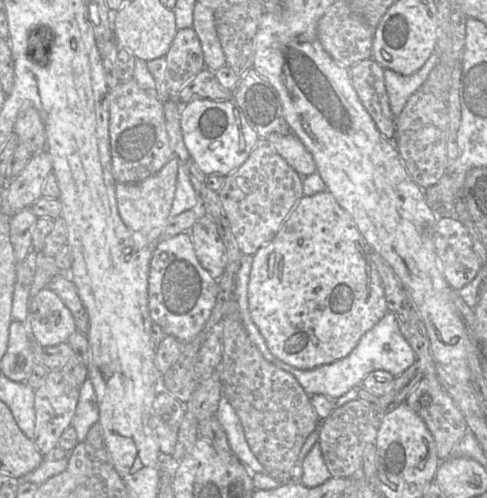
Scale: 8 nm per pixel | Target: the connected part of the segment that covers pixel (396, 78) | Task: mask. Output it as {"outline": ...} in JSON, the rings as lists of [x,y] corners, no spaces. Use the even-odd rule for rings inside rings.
{"outline":[[[434,52],[424,66],[412,75],[404,76],[391,69],[384,69],[384,80],[392,114],[397,118],[410,96],[422,87],[431,70],[436,66]]]}

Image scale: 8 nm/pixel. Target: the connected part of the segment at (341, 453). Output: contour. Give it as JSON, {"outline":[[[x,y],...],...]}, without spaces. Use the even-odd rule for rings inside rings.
{"outline":[[[359,399],[334,408],[331,414],[321,420],[318,442],[324,462],[333,478],[350,478],[362,468],[362,457],[368,444],[376,444],[376,436],[381,422],[380,415]]]}

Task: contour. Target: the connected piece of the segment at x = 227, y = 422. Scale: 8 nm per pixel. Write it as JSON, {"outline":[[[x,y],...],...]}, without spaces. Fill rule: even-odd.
{"outline":[[[222,385],[222,395],[219,400],[218,408],[215,413],[215,417],[219,421],[221,427],[226,433],[229,446],[233,453],[238,457],[240,462],[246,467],[247,471],[254,471],[256,473],[267,473],[263,465],[259,463],[253,452],[251,451],[244,434],[244,429],[242,427],[240,418],[235,412],[232,405],[229,403],[225,395],[223,394],[223,385]]]}

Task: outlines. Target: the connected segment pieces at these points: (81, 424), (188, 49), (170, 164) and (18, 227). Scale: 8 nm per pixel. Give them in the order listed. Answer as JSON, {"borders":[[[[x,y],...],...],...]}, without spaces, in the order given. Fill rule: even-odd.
{"borders":[[[[86,379],[79,389],[78,403],[71,422],[76,430],[78,443],[85,441],[89,429],[99,422],[99,406],[92,381]]],[[[193,27],[176,32],[165,60],[164,78],[157,85],[163,102],[177,99],[182,87],[205,68],[201,43]]],[[[173,156],[157,173],[137,183],[116,183],[117,208],[123,223],[132,232],[142,233],[148,243],[159,243],[158,238],[166,226],[176,191],[180,161]]],[[[26,207],[10,217],[9,237],[17,263],[22,262],[32,249],[33,226],[37,218],[31,207]]]]}

